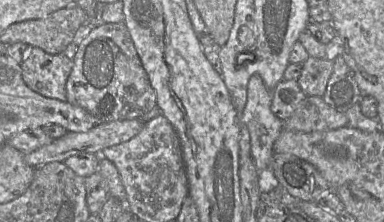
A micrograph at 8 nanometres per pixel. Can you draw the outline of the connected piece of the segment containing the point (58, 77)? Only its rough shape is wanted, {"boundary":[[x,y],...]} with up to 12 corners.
{"boundary":[[29,49],[20,63],[34,92],[67,101],[73,52]]}

